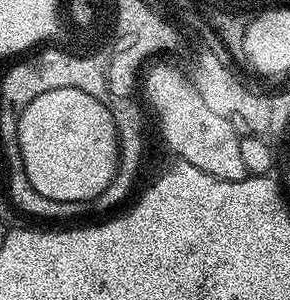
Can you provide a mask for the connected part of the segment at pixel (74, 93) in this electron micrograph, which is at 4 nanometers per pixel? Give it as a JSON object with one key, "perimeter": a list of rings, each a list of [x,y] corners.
{"perimeter":[[[63,87],[59,90],[47,91],[21,112],[18,120],[18,143],[22,153],[21,166],[27,171],[27,179],[31,187],[39,195],[47,195],[54,203],[85,203],[100,198],[104,189],[117,173],[117,128],[113,122],[113,110],[97,99],[87,95],[86,91]]]}

